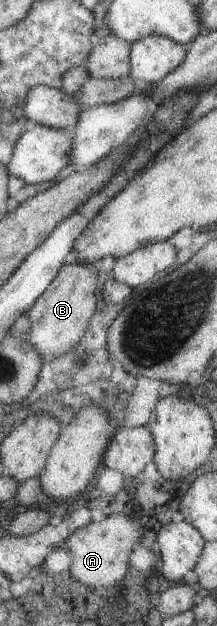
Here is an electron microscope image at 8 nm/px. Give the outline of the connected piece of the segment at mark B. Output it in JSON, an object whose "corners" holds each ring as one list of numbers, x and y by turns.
{"corners":[[68,258,47,288,31,302,31,306,25,311,25,316,29,320,29,342,31,348,39,354,41,363,65,354,69,348,79,343,89,318,95,314,96,282,97,272,93,266,79,264]]}

